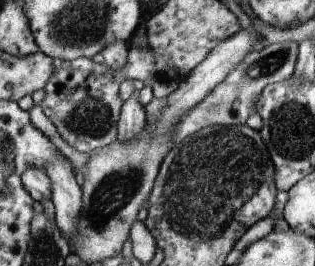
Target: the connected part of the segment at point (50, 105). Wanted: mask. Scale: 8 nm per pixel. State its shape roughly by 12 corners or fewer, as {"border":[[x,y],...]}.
{"border":[[53,60],[40,103],[77,152],[115,142],[111,68]]}

